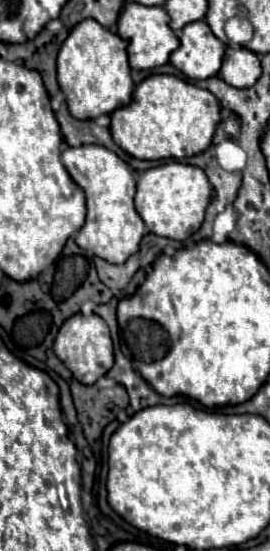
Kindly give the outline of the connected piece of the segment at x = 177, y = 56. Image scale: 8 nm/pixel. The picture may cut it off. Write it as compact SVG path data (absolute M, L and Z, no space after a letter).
M204 20L188 24L180 32L180 48L172 52L170 62L192 80L216 76L222 66L226 46L210 32Z

